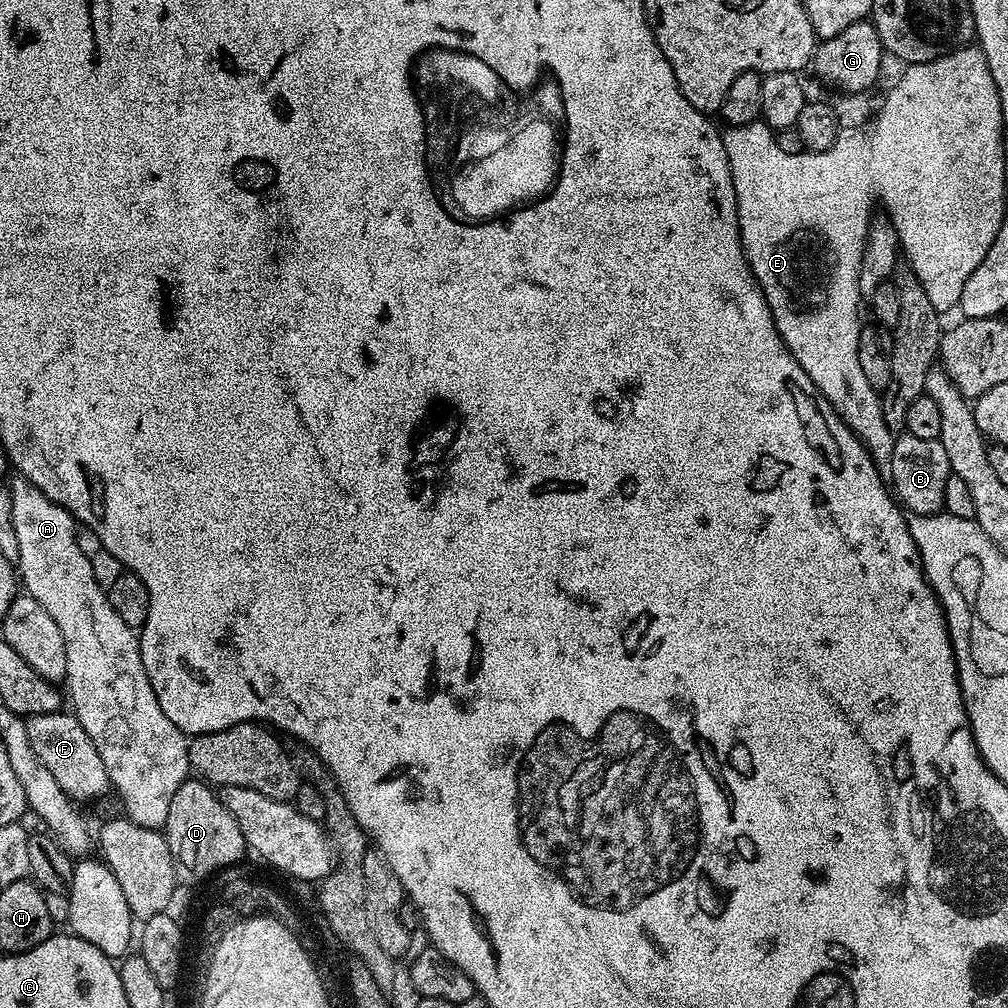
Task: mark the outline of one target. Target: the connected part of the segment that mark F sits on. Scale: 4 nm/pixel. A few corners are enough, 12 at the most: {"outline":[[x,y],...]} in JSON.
{"outline":[[71,711],[27,717],[30,746],[76,802],[109,791]]}

